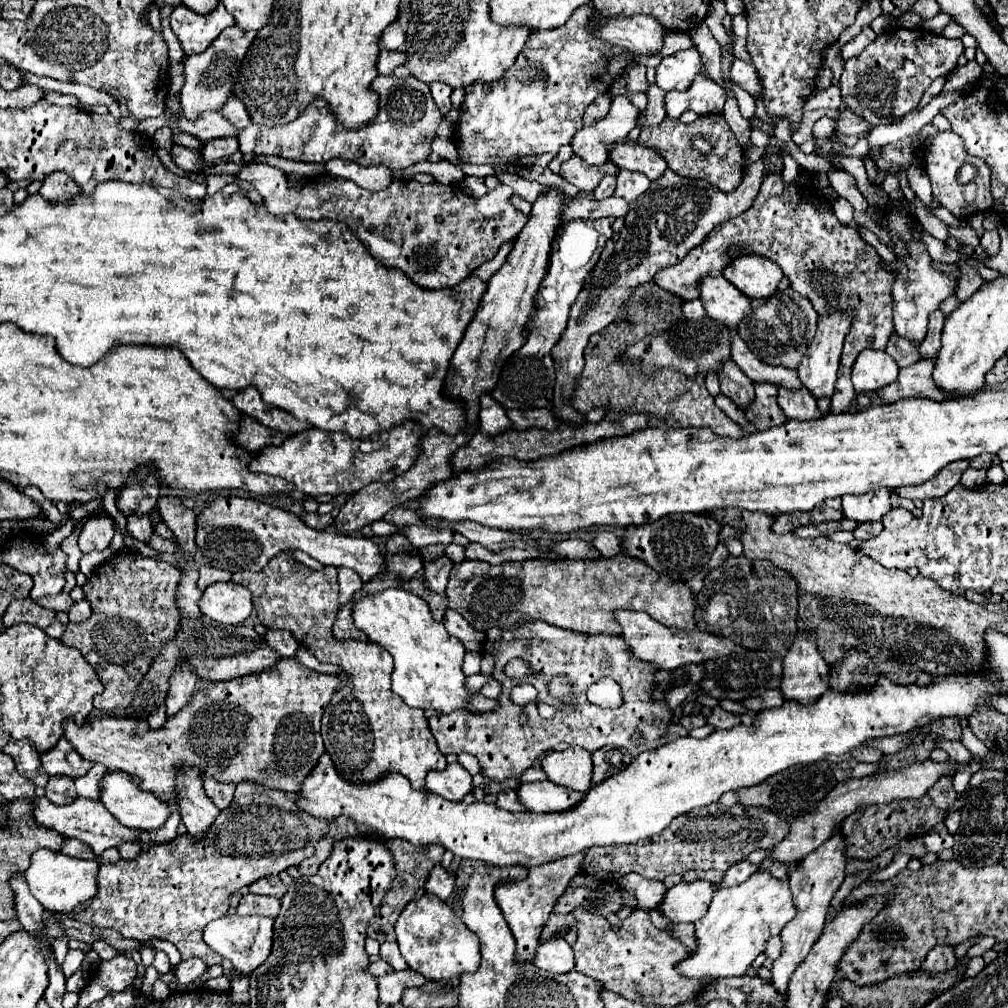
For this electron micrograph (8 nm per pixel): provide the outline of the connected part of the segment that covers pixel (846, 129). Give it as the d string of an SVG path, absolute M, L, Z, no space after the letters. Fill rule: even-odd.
M840 111L840 117L834 119L834 123L836 123L836 131L840 131L844 135L862 135L872 129L864 119L856 117L856 113L852 113L852 111L848 111L848 117Z

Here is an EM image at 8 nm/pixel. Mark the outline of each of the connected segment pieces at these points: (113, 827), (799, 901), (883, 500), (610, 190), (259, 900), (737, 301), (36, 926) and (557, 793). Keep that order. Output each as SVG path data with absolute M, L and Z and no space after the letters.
M34 797L32 803L34 803L32 813L34 813L34 819L36 819L38 825L44 825L44 827L48 827L48 829L54 829L54 831L58 831L58 833L64 835L64 837L76 837L76 839L88 843L88 845L94 849L96 855L100 855L100 853L102 853L104 849L108 849L108 847L118 847L118 845L124 843L124 841L136 841L136 839L138 839L138 841L142 841L142 843L150 841L152 845L162 843L162 841L172 841L172 839L176 837L176 829L178 829L178 825L180 825L180 813L178 813L176 809L172 811L172 817L168 817L168 821L166 821L158 831L154 831L154 833L142 833L140 829L128 829L128 827L120 825L120 823L108 813L108 809L104 809L102 803L84 801L84 797L76 797L76 799L74 799L72 803L68 803L68 805L56 805L56 803L48 801L48 797Z
M840 831L828 839L824 845L820 845L816 851L812 851L808 857L804 857L792 871L790 871L790 891L794 895L794 907L796 907L796 917L780 931L780 937L784 941L784 953L774 961L772 967L772 983L778 991L786 991L786 985L790 981L790 975L798 967L798 963L806 957L810 947L814 945L816 937L820 937L830 901L834 893L838 891L840 883L844 881L844 843L840 841Z
M878 489L856 497L842 497L842 511L848 519L854 521L880 521L890 509L892 505L888 489Z
M608 175L600 181L600 185L594 189L594 199L600 201L600 199L606 199L610 195L614 195L614 187L616 187L616 177Z
M246 893L246 895L242 895L242 899L236 907L236 913L238 915L270 915L270 917L276 917L278 909L280 909L280 899Z
M706 277L700 283L700 301L704 301L706 313L736 329L744 317L750 317L752 305L728 279L724 277Z
M16 873L10 881L10 887L14 891L14 907L16 907L16 917L22 923L26 931L40 931L42 929L42 919L44 919L44 907L34 899L30 893L24 875Z
M536 781L536 783L522 783L518 787L520 803L534 813L550 813L550 811L566 811L584 797L582 793L572 793L552 781Z

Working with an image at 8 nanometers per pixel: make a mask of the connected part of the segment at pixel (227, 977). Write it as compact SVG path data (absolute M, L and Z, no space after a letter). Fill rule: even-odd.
M222 961L222 969L224 969L224 973L222 973L220 977L206 981L206 985L208 985L212 991L228 991L228 989L230 989L230 981L232 981L232 973L234 973L232 963Z

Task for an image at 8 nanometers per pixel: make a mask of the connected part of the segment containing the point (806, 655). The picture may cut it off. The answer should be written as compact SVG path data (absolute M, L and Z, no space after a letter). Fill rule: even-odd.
M798 631L792 647L784 657L782 693L786 699L800 703L816 701L830 685L830 667L820 655L816 633Z

